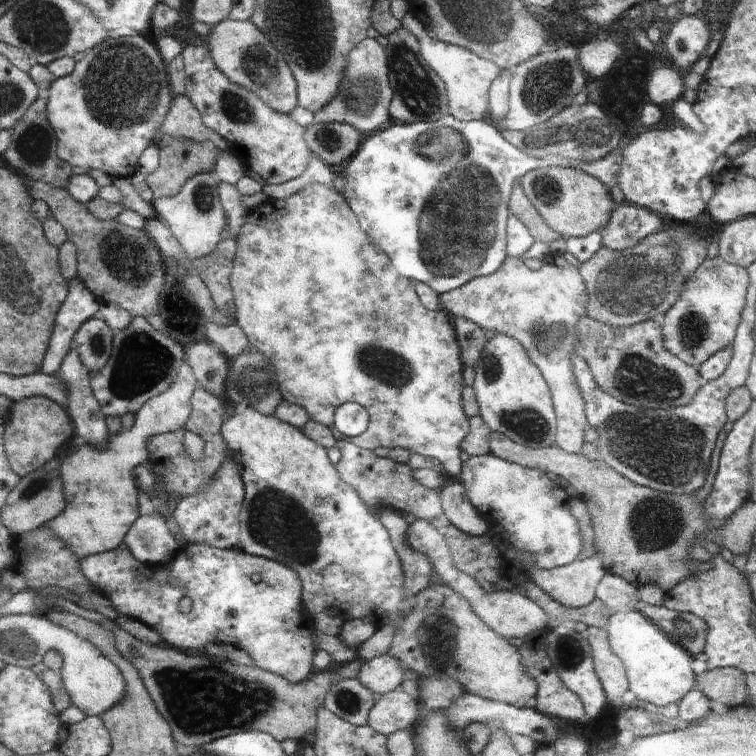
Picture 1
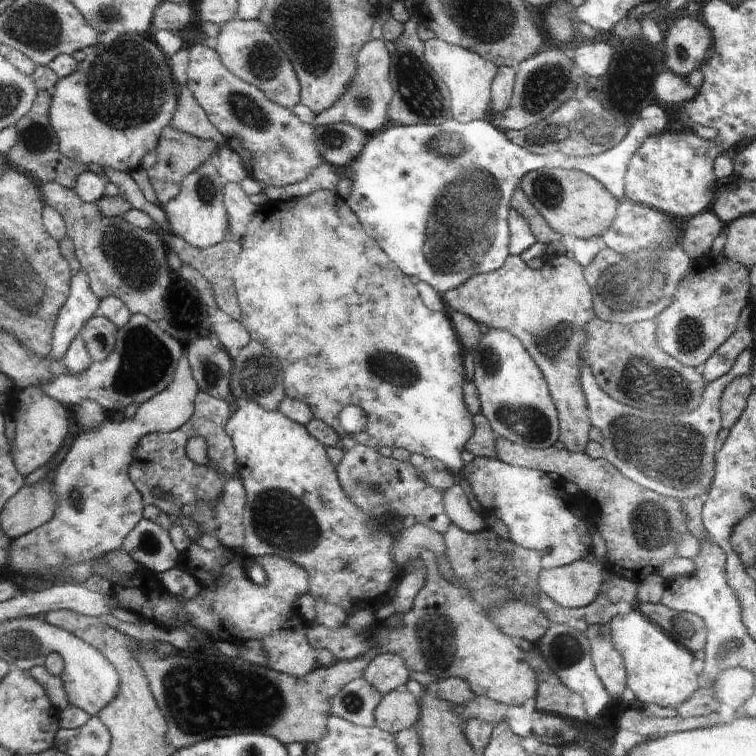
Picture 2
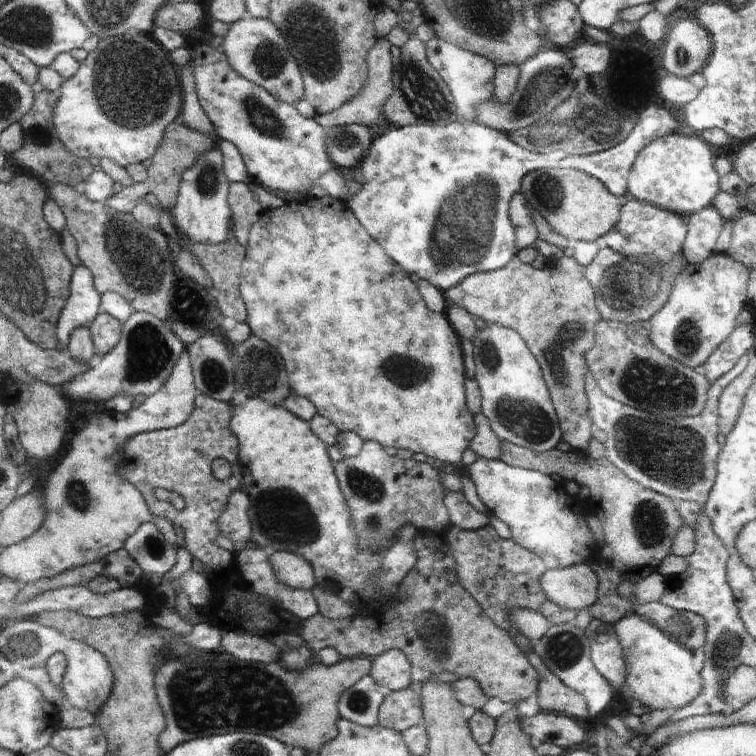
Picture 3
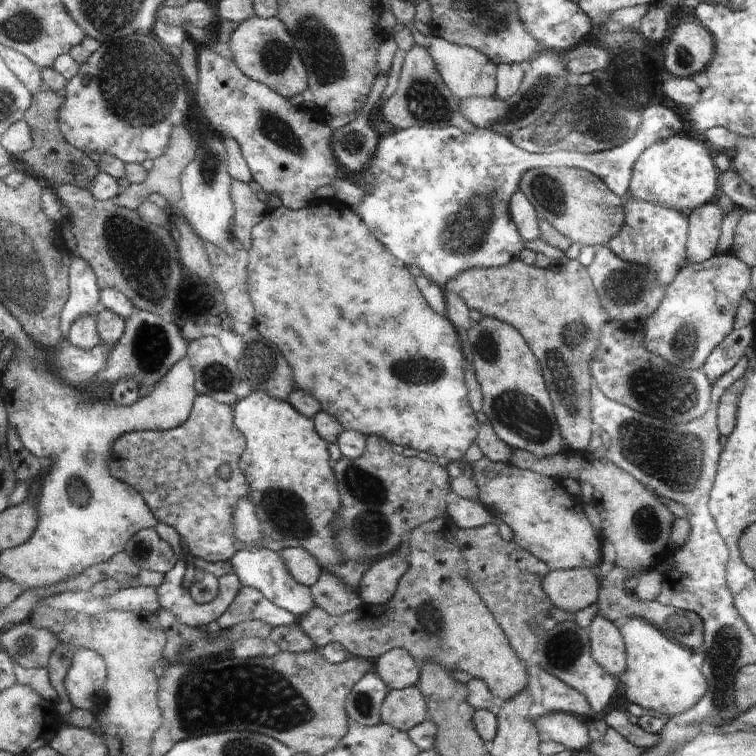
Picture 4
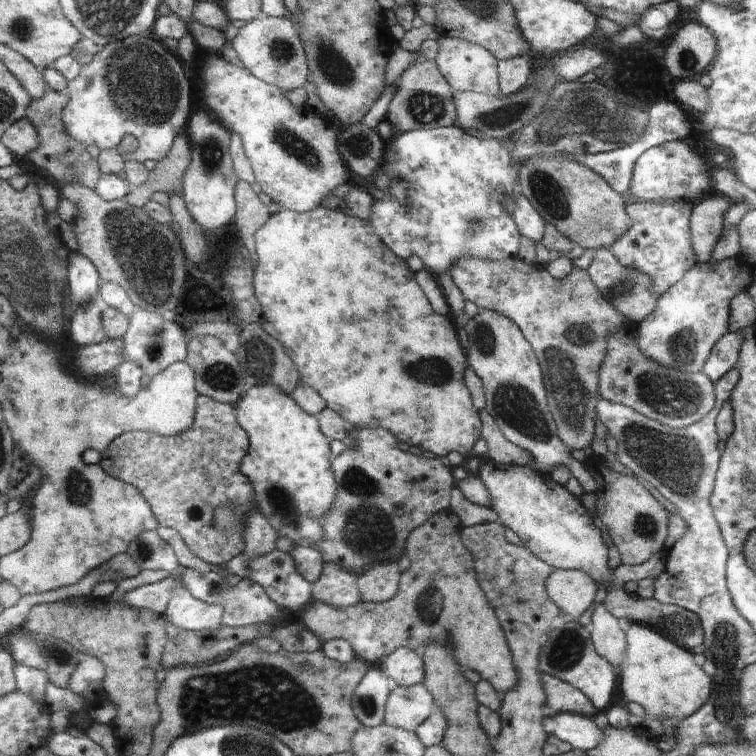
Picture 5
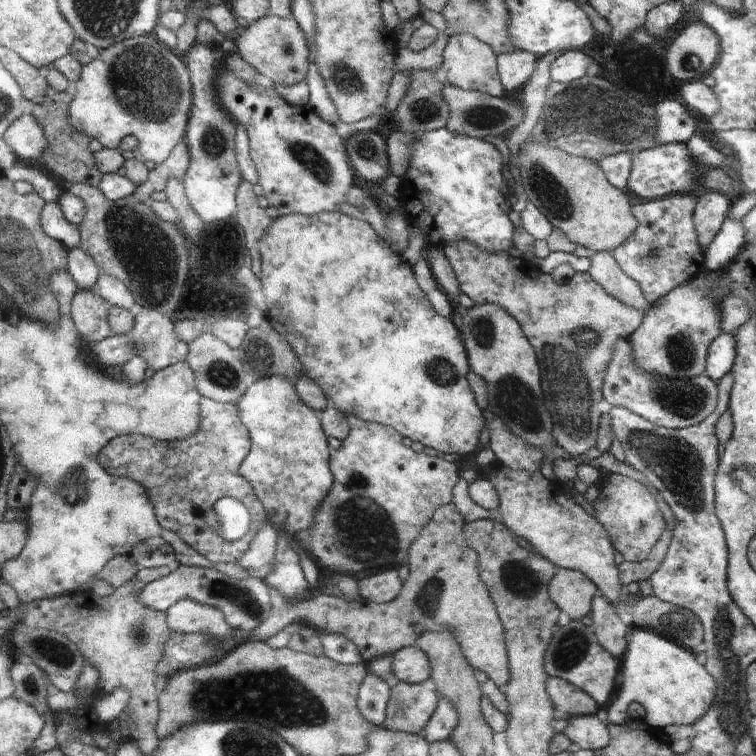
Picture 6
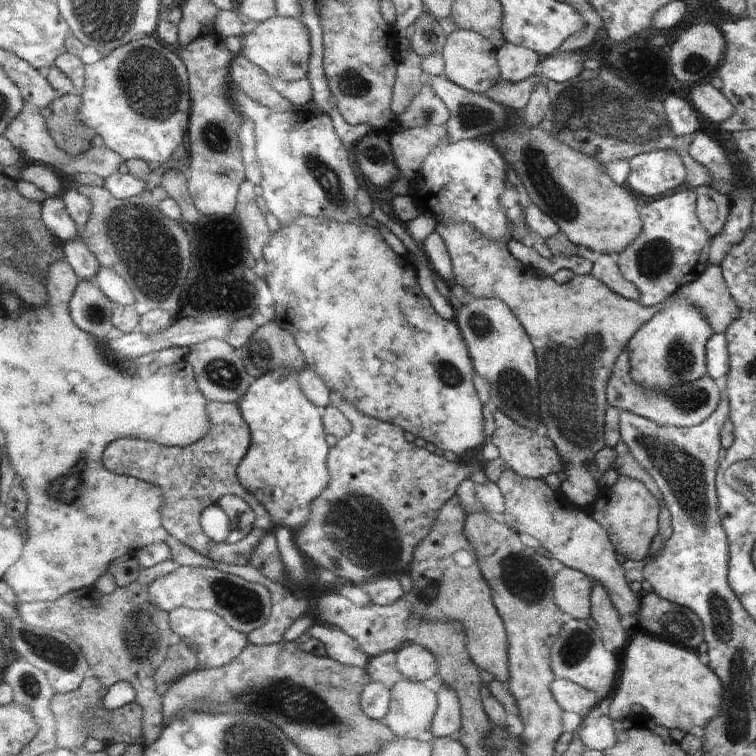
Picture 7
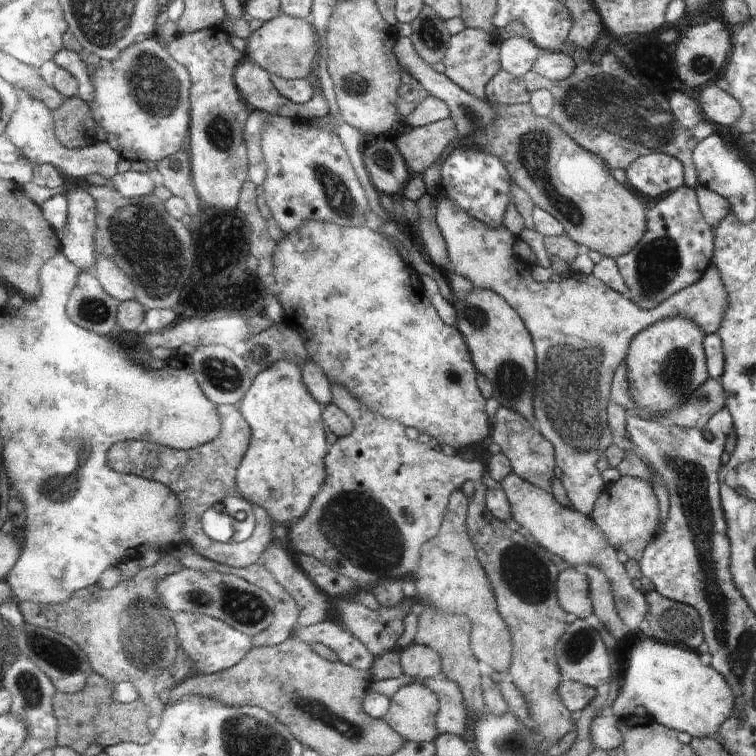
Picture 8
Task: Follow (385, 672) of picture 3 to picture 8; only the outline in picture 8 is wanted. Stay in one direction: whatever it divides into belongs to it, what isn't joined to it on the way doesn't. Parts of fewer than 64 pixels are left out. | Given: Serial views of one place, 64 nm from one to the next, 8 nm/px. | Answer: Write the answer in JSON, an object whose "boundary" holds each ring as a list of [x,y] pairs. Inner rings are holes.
{"boundary":[[[410,644],[401,649],[399,663],[404,674],[418,680],[426,680],[442,672],[439,652],[428,645]]]}

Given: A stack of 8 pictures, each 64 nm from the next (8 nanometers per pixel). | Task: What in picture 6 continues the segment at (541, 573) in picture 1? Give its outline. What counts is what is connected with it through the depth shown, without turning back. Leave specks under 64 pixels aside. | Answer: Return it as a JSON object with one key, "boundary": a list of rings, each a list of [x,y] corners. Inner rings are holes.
{"boundary":[[[560,569],[549,586],[550,597],[560,610],[576,621],[590,612],[590,602],[598,595],[598,589],[587,575],[572,569]]]}

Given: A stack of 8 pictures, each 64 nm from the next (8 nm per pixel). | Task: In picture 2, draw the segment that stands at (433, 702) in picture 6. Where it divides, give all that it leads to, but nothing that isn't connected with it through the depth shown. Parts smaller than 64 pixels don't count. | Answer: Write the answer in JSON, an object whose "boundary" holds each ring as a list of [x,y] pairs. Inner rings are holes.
{"boundary":[[[399,688],[382,699],[374,710],[375,727],[395,734],[409,727],[418,727],[422,716],[422,705],[407,689]]]}

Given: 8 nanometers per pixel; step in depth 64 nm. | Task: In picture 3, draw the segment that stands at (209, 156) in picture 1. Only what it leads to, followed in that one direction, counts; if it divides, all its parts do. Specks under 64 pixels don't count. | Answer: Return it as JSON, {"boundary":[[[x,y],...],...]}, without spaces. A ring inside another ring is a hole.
{"boundary":[[[173,123],[164,136],[164,141],[160,146],[160,150],[154,154],[152,165],[148,168],[148,182],[144,184],[136,183],[134,186],[124,187],[120,193],[114,194],[107,201],[110,208],[114,208],[116,212],[132,213],[141,203],[145,202],[146,196],[154,194],[161,204],[161,208],[166,208],[170,212],[172,206],[176,202],[178,192],[180,190],[180,182],[182,176],[196,160],[200,154],[204,154],[206,150],[212,150],[217,145],[215,138],[200,134],[182,123]]]}

